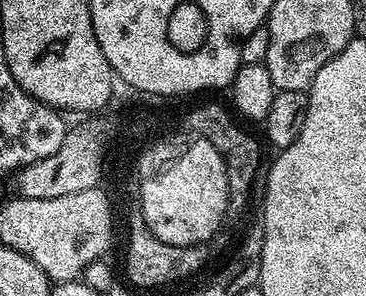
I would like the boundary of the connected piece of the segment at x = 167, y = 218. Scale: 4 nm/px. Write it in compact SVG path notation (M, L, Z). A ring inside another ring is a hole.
M210 141L199 142L199 146L193 149L186 161L180 162L175 170L141 190L140 198L142 203L138 207L139 214L144 216L144 224L152 230L154 237L166 241L166 245L179 247L199 247L207 244L207 239L215 237L216 230L223 225L224 217L229 214L226 165L223 164L222 155Z

